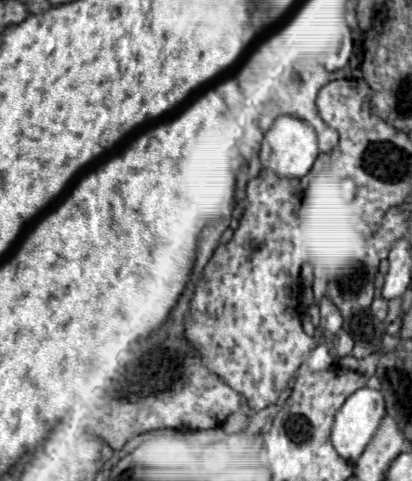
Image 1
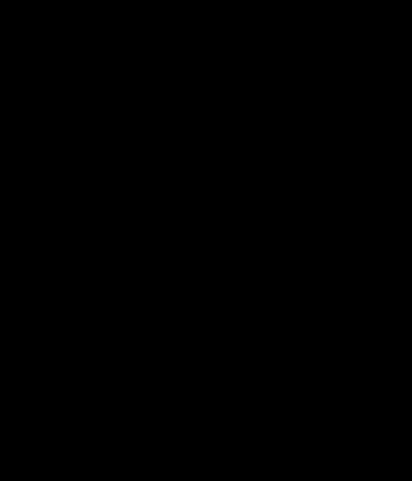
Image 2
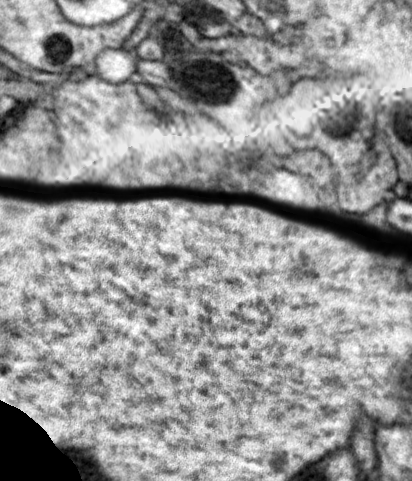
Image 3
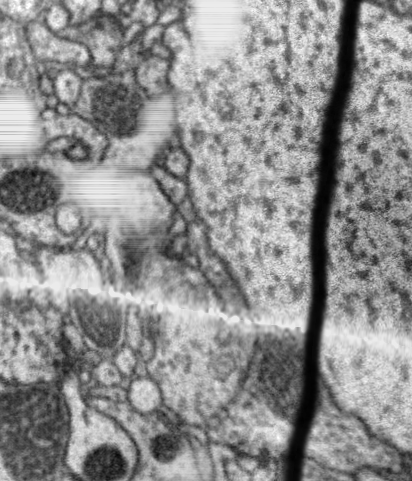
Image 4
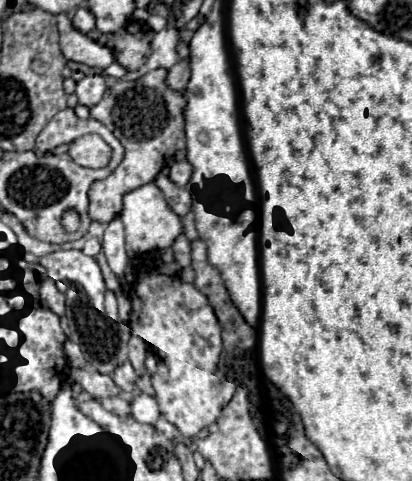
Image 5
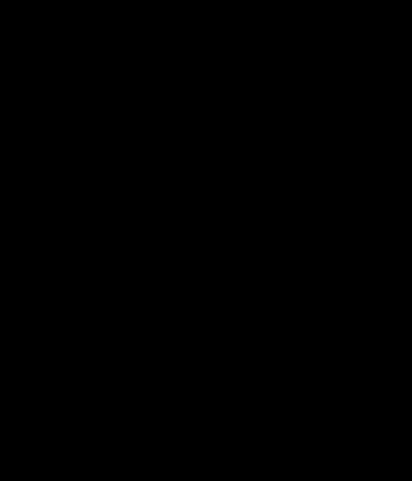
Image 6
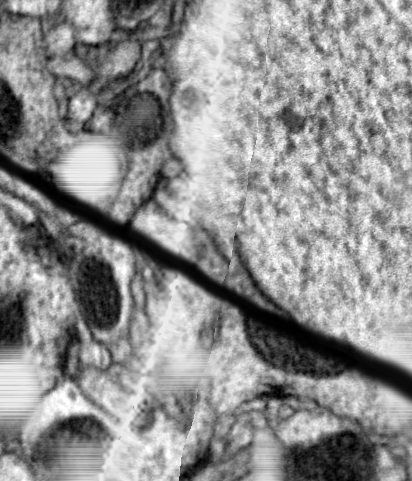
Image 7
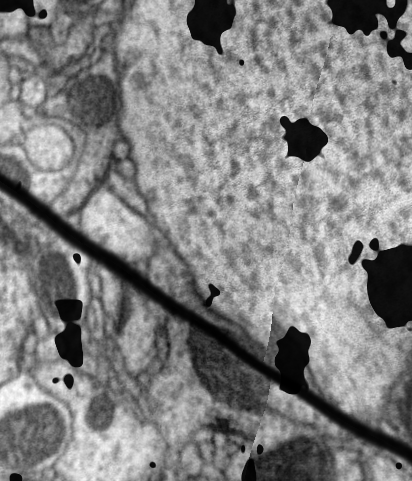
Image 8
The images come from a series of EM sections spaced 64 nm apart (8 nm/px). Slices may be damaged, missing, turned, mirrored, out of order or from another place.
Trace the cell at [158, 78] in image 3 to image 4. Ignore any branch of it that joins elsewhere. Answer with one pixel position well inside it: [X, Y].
[126, 361]

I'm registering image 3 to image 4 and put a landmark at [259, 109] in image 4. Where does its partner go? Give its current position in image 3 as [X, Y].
[289, 299]

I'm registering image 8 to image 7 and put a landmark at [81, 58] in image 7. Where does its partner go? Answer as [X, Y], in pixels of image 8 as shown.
[35, 38]

